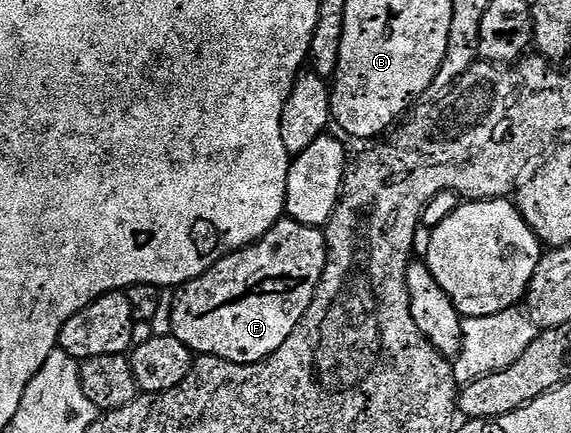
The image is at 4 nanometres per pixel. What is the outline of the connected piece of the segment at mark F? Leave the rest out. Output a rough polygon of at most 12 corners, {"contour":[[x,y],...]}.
{"contour":[[281,219],[175,290],[193,354],[265,361],[326,267],[323,228]]}

